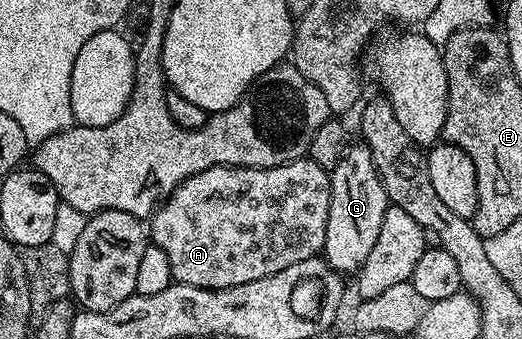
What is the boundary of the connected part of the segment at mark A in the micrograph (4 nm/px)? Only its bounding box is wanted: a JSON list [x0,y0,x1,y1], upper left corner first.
[150,157,331,289]

